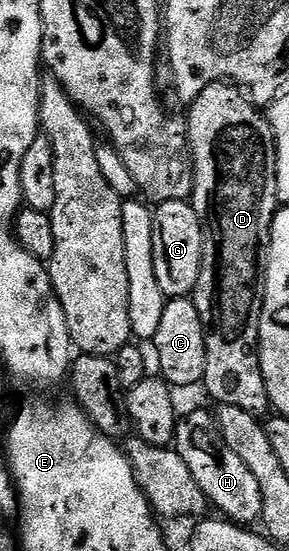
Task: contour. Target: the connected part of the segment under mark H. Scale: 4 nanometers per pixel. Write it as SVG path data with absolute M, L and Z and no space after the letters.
M191 412L187 417L180 419L175 425L175 442L173 445L179 457L189 466L189 474L201 486L208 505L215 508L220 517L226 518L233 524L251 526L262 517L261 486L257 486L257 478L249 471L249 466L233 454L233 449L225 443L221 435L216 413Z

